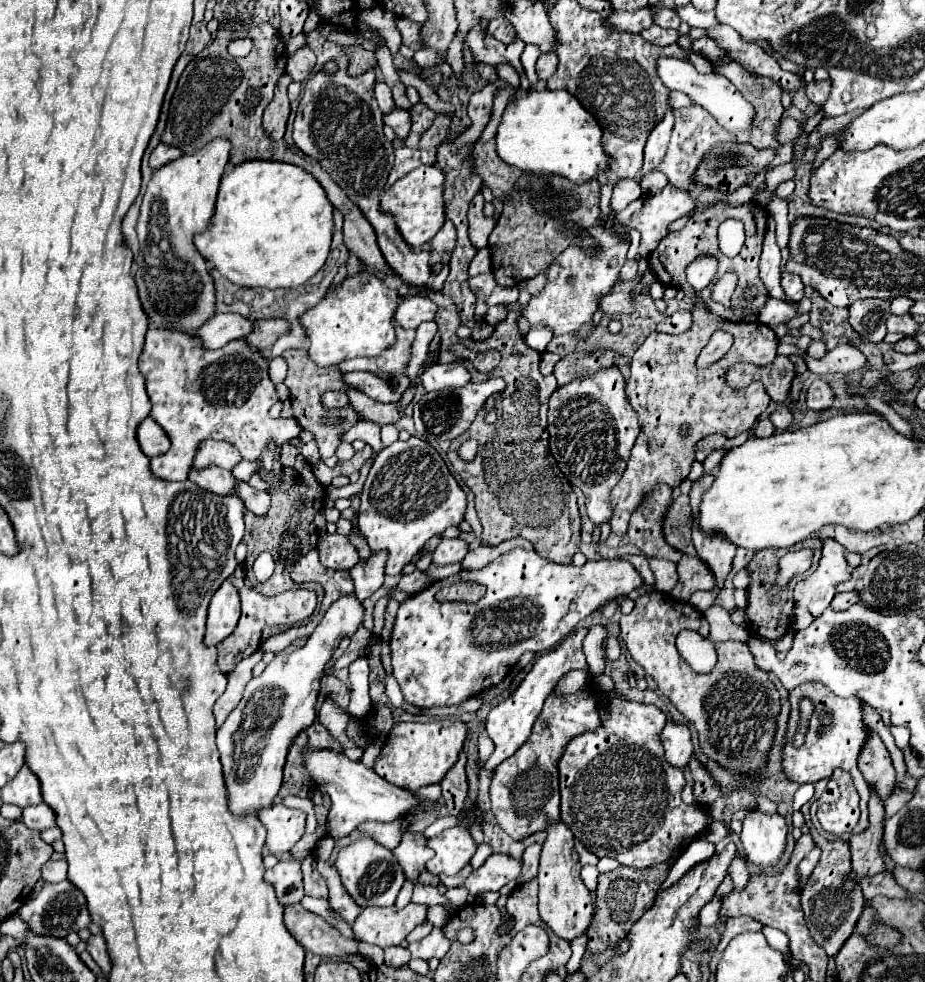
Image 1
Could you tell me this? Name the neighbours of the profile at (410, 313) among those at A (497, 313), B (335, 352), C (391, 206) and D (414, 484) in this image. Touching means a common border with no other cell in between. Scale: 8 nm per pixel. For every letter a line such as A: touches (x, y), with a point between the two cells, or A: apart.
A: apart
B: touches (396, 310)
C: apart
D: apart

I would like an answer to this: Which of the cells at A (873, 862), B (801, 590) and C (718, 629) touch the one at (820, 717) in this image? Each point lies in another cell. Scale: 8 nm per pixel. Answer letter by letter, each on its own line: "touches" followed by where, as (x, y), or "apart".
A: touches (868, 819)
B: apart
C: apart

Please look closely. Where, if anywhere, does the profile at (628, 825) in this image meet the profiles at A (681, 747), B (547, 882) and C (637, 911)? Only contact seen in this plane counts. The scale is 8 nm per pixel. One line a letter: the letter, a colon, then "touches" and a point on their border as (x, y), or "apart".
A: touches (663, 750)
B: touches (568, 827)
C: touches (659, 863)

